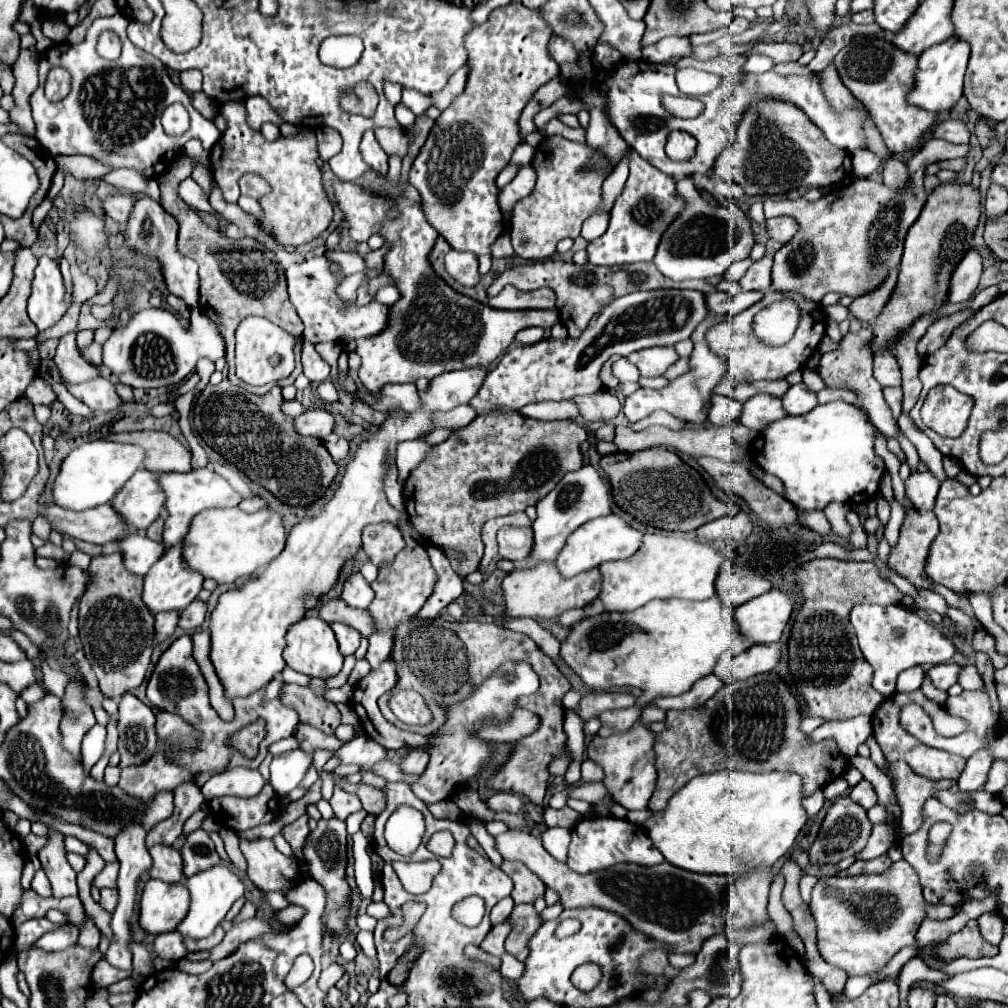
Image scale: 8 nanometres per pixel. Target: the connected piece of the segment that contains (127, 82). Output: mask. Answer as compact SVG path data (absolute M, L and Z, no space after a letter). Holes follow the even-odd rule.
M120 12L110 18L98 18L88 28L84 42L58 44L42 54L40 86L30 96L32 118L36 122L36 138L52 156L84 154L110 166L112 170L130 168L144 174L144 172L156 170L158 166L158 174L164 174L164 170L182 154L182 146L190 138L200 138L204 144L204 150L210 150L220 138L220 132L212 120L204 118L190 104L188 94L170 80L166 66L158 58L136 48L128 40L126 36L128 22L130 20L124 18L124 14ZM102 30L114 30L122 38L126 46L126 60L110 62L98 56L96 40ZM54 66L60 66L72 74L72 90L60 102L48 102L44 96L44 80ZM174 102L182 102L182 106L190 112L190 118L192 118L190 134L184 134L184 136L164 134L160 116L164 108Z

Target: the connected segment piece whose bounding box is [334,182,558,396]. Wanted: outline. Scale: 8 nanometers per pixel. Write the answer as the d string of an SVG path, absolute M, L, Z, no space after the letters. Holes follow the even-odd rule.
M336 182L334 194L346 216L346 226L348 226L352 240L358 240L358 242L368 240L372 234L380 234L384 238L384 242L388 244L388 252L384 254L384 272L390 278L394 278L396 288L400 290L400 300L396 304L392 304L392 326L388 326L388 330L384 330L384 334L374 334L374 338L358 340L356 352L362 360L358 378L370 394L378 396L386 384L416 382L418 378L432 380L450 370L462 370L462 368L472 368L472 366L490 366L500 354L506 352L506 348L512 344L516 332L530 328L530 326L550 328L558 322L558 312L554 312L554 310L496 310L496 308L490 308L474 298L458 294L442 278L438 278L432 264L428 262L428 256L436 244L438 234L428 224L428 220L424 218L424 212L420 210L420 206L416 202L406 200L402 196L398 196L394 200L388 200L382 196L372 196L372 194L364 192L360 186L356 186L356 194L354 194L352 184L348 184L348 182ZM394 202L400 208L402 216L396 220L388 220L386 212Z

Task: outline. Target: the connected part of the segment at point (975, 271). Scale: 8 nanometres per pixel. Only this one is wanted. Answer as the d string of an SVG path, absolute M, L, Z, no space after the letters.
M968 250L968 254L960 260L956 270L952 272L952 282L948 290L948 302L946 304L956 304L956 302L968 302L980 282L982 274L982 258L978 250Z

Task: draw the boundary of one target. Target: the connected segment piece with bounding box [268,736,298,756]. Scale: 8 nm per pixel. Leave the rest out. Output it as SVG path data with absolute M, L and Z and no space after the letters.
M290 736L290 738L284 738L284 740L278 740L278 742L270 744L268 754L276 756L276 754L282 754L282 752L288 752L288 750L294 750L294 748L298 748L298 742L296 742L294 736Z

